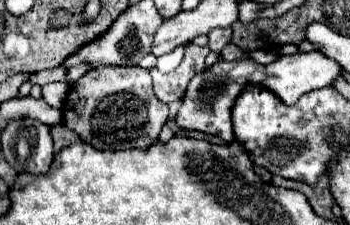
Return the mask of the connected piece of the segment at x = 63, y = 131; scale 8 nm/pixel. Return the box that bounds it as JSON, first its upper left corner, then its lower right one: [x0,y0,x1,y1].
[51,125,79,153]

